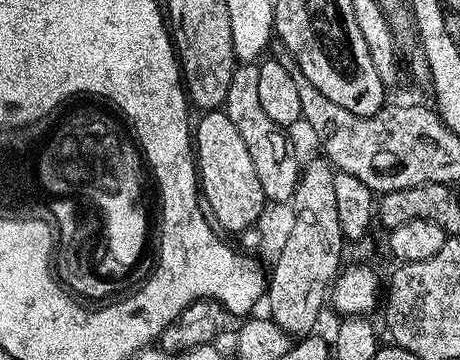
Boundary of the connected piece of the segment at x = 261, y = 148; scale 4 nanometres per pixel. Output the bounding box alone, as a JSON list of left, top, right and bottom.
[222,62,301,203]

